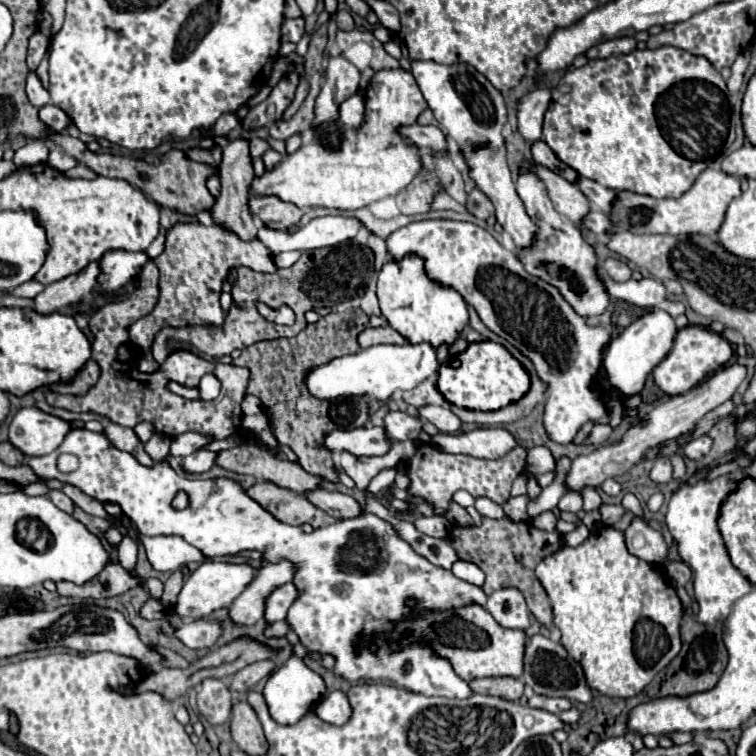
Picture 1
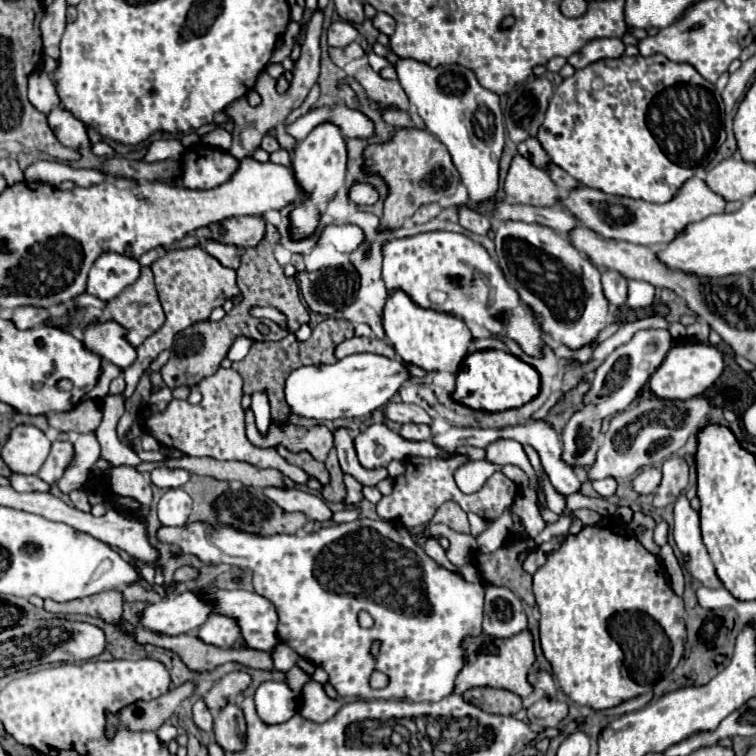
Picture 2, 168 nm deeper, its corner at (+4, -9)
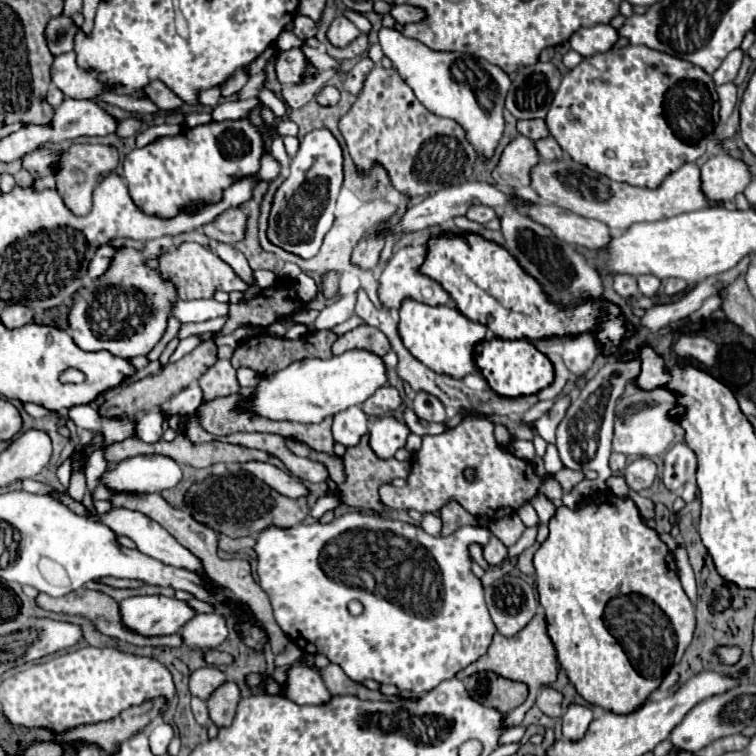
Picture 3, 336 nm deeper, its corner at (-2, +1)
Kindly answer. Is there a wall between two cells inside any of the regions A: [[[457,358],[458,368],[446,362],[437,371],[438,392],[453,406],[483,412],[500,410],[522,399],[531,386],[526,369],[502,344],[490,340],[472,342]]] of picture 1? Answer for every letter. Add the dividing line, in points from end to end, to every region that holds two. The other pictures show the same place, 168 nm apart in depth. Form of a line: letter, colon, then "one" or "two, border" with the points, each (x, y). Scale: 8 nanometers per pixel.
A: one

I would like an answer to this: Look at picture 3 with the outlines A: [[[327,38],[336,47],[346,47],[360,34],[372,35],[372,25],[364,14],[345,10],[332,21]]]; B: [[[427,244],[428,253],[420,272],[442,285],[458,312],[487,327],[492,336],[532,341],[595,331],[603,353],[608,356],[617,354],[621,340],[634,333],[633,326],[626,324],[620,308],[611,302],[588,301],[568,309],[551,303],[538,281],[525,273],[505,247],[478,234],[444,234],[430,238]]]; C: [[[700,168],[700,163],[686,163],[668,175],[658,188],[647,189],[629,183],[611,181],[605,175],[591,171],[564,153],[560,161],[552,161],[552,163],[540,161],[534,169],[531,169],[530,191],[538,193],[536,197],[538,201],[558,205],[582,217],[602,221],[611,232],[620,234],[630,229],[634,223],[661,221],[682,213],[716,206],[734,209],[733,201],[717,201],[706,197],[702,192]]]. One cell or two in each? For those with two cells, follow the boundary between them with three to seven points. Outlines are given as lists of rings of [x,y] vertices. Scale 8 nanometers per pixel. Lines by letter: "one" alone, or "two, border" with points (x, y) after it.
A: two, border (341, 13), (352, 23), (361, 33)
B: one
C: one

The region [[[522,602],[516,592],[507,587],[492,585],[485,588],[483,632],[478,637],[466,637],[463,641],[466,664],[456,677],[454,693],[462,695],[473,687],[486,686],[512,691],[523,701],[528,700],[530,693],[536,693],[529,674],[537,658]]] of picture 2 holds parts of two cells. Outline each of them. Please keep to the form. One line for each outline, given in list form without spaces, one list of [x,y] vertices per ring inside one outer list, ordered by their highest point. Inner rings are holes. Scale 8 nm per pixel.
[[[507,587],[485,588],[483,633],[489,637],[507,638],[528,628],[523,600]]]
[[[528,628],[512,637],[489,637],[482,632],[478,637],[466,637],[463,641],[466,664],[458,673],[453,692],[462,695],[473,687],[492,687],[506,689],[519,695],[523,701],[528,695],[536,693],[529,681],[529,674],[533,671],[536,655],[532,633]]]

